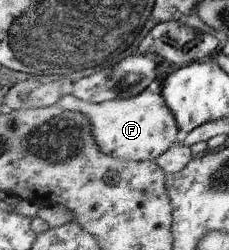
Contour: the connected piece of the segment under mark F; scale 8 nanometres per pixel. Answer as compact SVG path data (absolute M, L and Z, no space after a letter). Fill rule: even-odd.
M148 88L128 99L106 100L100 103L84 101L75 95L64 95L58 105L64 110L80 112L86 116L100 151L124 161L155 160L181 138L175 116L162 92L152 93Z

